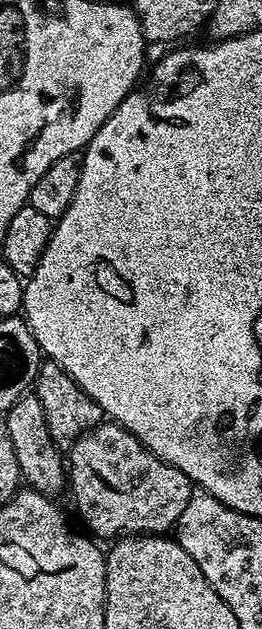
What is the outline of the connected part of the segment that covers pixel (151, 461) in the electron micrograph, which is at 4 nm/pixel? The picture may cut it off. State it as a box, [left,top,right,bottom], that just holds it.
[70,423,194,538]

